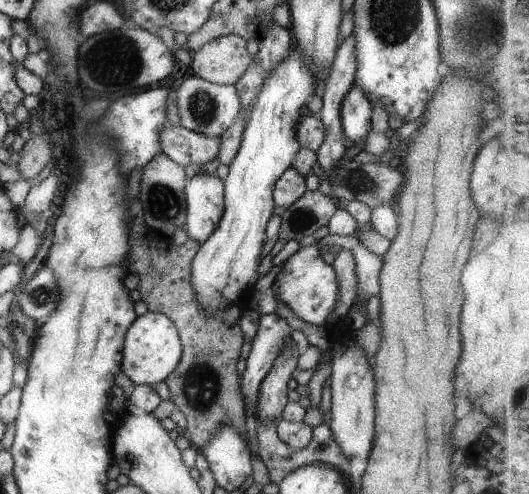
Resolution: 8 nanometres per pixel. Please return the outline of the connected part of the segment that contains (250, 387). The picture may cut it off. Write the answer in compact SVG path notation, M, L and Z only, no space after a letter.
M260 314L258 328L250 341L251 347L246 358L245 370L240 380L240 392L247 399L254 416L254 405L261 380L268 374L274 359L290 337L292 329L277 314Z

